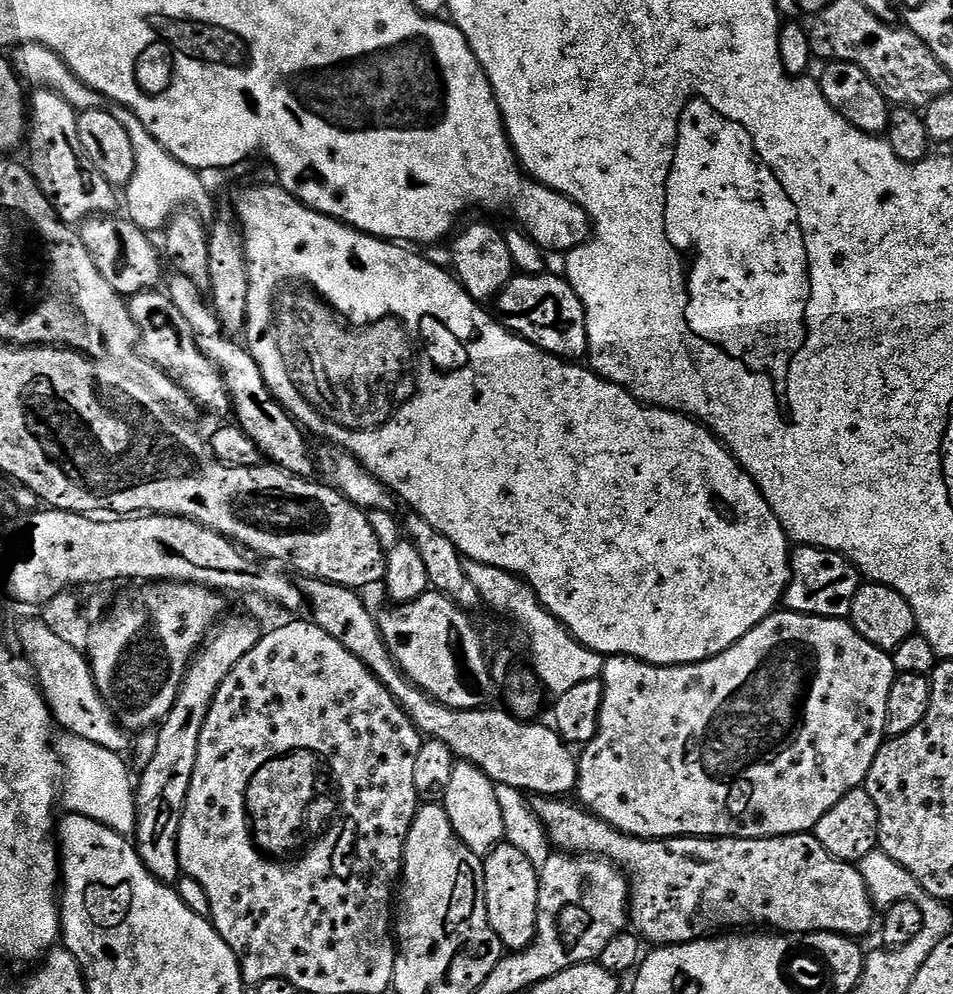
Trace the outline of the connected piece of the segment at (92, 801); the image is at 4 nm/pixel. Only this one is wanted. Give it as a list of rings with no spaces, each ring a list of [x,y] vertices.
[[[86,738],[57,739],[54,747],[62,761],[62,804],[68,807],[69,813],[86,818],[94,818],[118,835],[128,838],[136,831],[136,790],[134,776],[129,771],[129,761],[119,752],[111,752],[94,742],[86,742]]]

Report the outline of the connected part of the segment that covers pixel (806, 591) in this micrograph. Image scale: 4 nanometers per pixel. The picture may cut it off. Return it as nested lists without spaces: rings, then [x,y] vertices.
[[[800,546],[792,553],[792,581],[784,591],[782,604],[789,612],[842,620],[851,617],[854,594],[858,594],[861,583],[860,571],[845,556],[827,548]]]

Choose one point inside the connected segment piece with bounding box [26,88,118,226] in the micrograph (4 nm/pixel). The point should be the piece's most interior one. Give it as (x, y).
(63, 171)

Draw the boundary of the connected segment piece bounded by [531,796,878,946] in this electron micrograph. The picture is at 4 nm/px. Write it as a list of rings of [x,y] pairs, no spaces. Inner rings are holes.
[[[537,796],[531,801],[531,807],[536,812],[545,833],[553,849],[564,854],[587,854],[589,856],[599,856],[606,860],[611,860],[625,876],[630,878],[630,924],[639,935],[643,936],[652,946],[675,946],[678,944],[689,944],[695,940],[706,940],[715,937],[717,934],[727,933],[729,930],[748,930],[751,924],[765,924],[765,929],[775,930],[780,934],[788,932],[840,932],[843,936],[853,938],[864,938],[864,935],[872,928],[872,923],[877,923],[878,908],[872,903],[872,896],[868,892],[866,882],[862,878],[859,867],[855,863],[845,862],[834,858],[818,842],[815,834],[799,832],[796,836],[775,836],[765,840],[733,840],[731,838],[705,838],[702,836],[675,836],[672,840],[643,840],[637,836],[628,836],[625,832],[620,832],[614,826],[610,826],[602,818],[598,818],[593,812],[573,802],[568,798],[549,798],[547,796]]]

